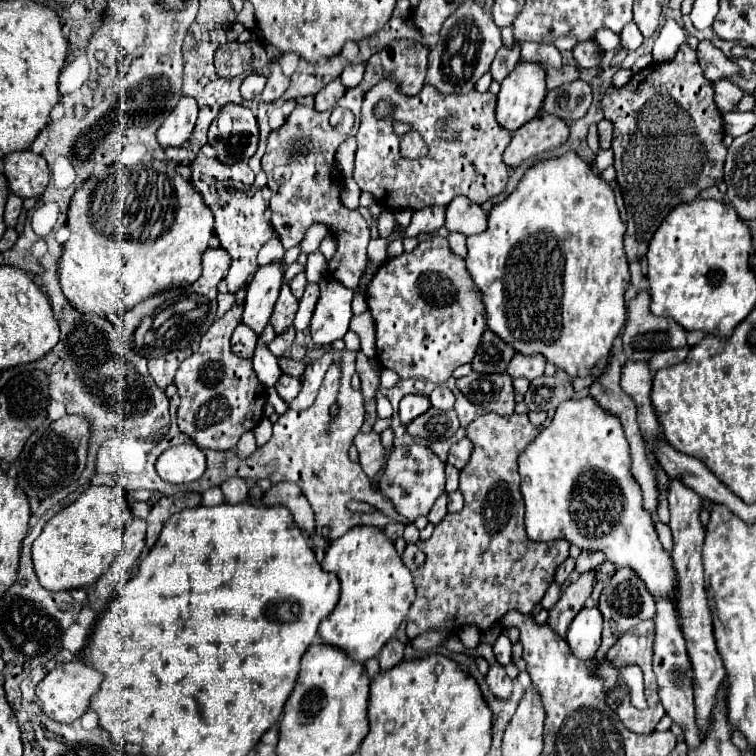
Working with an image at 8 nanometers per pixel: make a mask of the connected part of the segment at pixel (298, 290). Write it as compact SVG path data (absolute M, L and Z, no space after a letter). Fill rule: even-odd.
M300 272L300 274L296 274L294 278L292 278L292 282L290 282L290 288L292 288L292 294L300 300L302 298L302 294L304 294L304 288L306 288L306 274L304 272Z

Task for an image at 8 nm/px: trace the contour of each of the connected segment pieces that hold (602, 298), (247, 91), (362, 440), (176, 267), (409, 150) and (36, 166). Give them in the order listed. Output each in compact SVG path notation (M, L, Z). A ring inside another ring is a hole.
M568 152L568 154L560 156L560 158L552 158L552 160L544 160L544 162L534 164L524 174L518 188L504 202L500 202L500 204L496 204L492 208L492 212L488 214L488 228L482 234L470 236L466 240L466 244L468 244L466 270L468 270L470 278L474 280L476 288L480 290L480 294L482 294L488 328L498 338L502 338L506 344L510 344L516 352L520 352L520 354L542 354L546 358L546 362L552 362L556 368L564 370L572 378L592 374L592 368L596 364L602 364L610 356L612 342L620 334L620 330L622 330L622 326L626 322L624 290L630 284L630 272L628 272L628 260L624 256L624 246L622 246L624 232L626 232L626 226L622 224L622 220L618 216L618 208L616 208L614 192L612 192L610 184L604 182L600 178L600 174L596 174L594 168L588 166L578 154Z
M252 74L252 76L244 78L244 82L240 86L240 94L244 100L252 100L264 90L264 86L266 86L266 78L260 74Z
M374 432L358 434L354 438L354 444L360 454L360 466L368 478L374 478L382 466L384 466L384 446L380 444L380 436Z
M150 160L150 162L140 162L134 166L124 166L124 164L112 164L104 176L92 176L88 178L72 196L70 200L70 208L68 208L68 220L66 226L70 228L70 238L64 244L64 254L60 256L58 262L58 276L60 276L60 286L62 292L66 296L66 300L78 310L78 312L86 312L86 314L124 314L128 310L132 310L138 302L164 292L176 284L192 284L200 278L202 274L202 254L208 248L208 240L212 236L212 212L210 208L204 204L202 196L194 190L194 186L184 180L176 168L176 164L168 164L168 162L160 162L160 160Z
M408 132L402 136L402 146L404 146L404 156L406 158L418 158L426 154L426 144L422 142L422 136L418 132Z
M22 150L4 158L4 176L12 194L20 198L40 198L48 186L50 170L40 154Z

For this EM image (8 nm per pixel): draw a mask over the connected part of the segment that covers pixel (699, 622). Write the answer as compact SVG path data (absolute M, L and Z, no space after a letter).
M670 480L670 492L668 492L668 504L670 504L670 530L674 548L670 552L672 566L676 572L676 610L678 610L678 624L686 640L686 650L692 664L692 680L696 688L696 716L698 726L702 732L702 740L706 738L706 728L710 728L710 706L714 708L714 696L718 694L720 686L724 684L726 672L722 658L714 644L714 628L712 628L712 616L708 608L708 598L704 590L704 568L702 568L702 544L704 544L704 528L698 520L702 500L696 496L694 490L684 486L680 480Z

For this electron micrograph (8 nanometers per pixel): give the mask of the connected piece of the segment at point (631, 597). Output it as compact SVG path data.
M618 568L616 574L604 584L600 600L598 600L598 610L602 612L604 618L604 630L602 630L602 646L598 652L602 652L602 656L608 652L608 648L618 640L618 636L622 632L626 632L628 628L636 626L642 620L650 620L656 614L656 604L654 598L650 596L648 588L642 584L640 576L634 574L634 570L630 568Z

